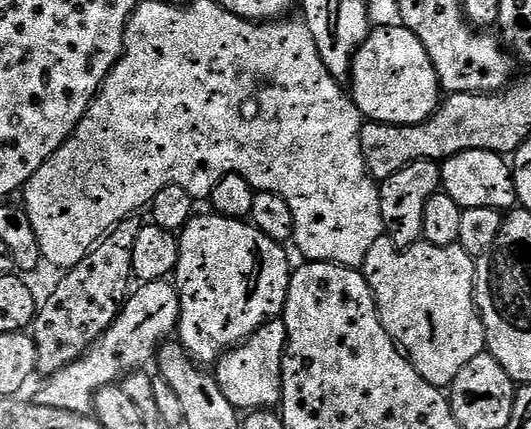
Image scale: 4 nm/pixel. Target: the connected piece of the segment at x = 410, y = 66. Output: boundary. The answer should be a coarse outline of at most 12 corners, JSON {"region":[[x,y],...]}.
{"region":[[398,22],[356,50],[348,92],[375,124],[424,122],[444,96]]}

